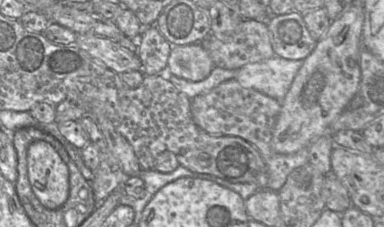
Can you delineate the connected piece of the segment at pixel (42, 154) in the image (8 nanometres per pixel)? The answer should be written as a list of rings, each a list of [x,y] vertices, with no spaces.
[[[38,140],[30,145],[28,175],[31,188],[44,207],[58,209],[67,201],[70,191],[69,168],[47,141]]]

